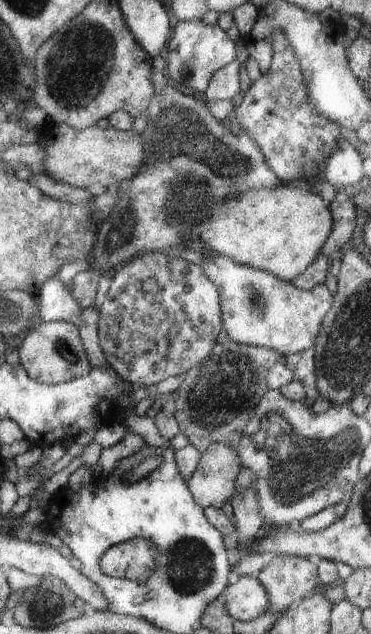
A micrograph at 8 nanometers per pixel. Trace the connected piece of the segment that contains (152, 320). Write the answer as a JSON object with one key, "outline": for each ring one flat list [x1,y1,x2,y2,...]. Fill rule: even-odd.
{"outline":[[150,251,138,255,119,267,112,277,106,300,101,306,99,339,107,356,108,365,122,378,136,387,152,388,160,380,176,376,192,364,206,358,220,332,220,291,202,274,200,267,164,252]]}

